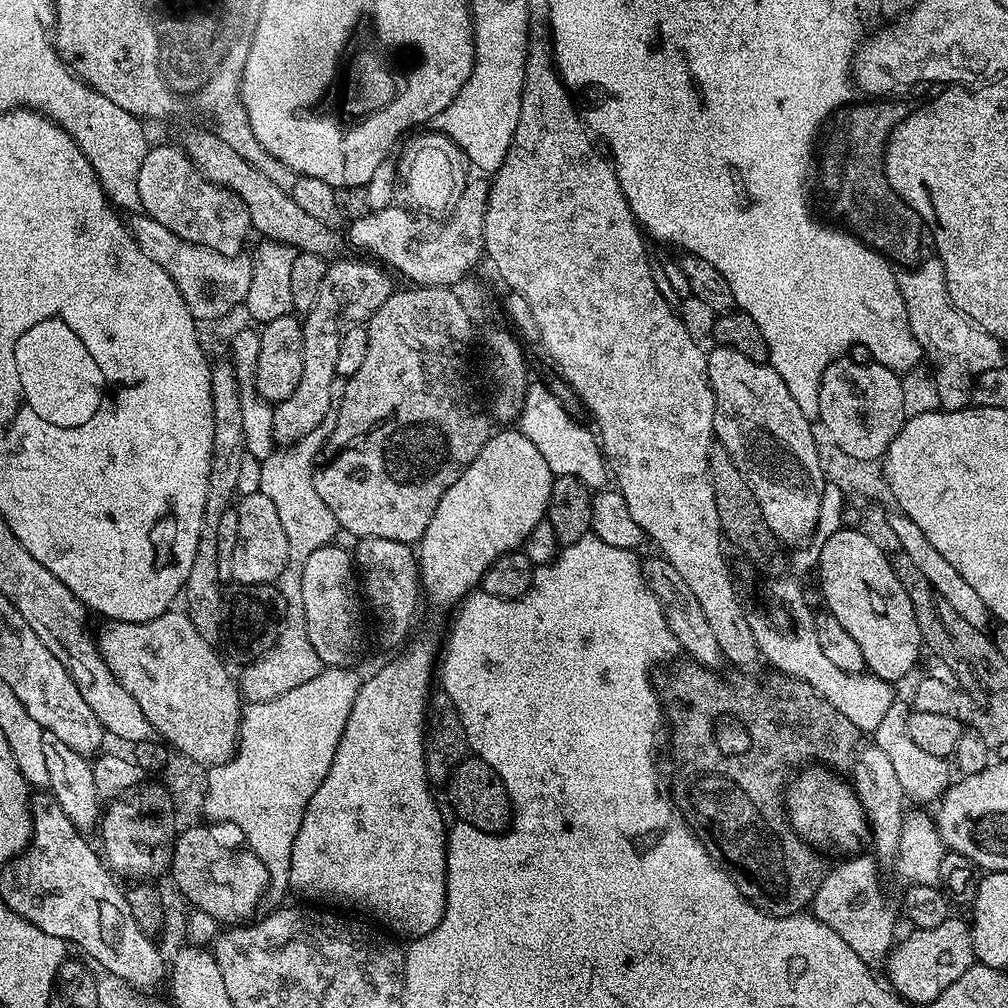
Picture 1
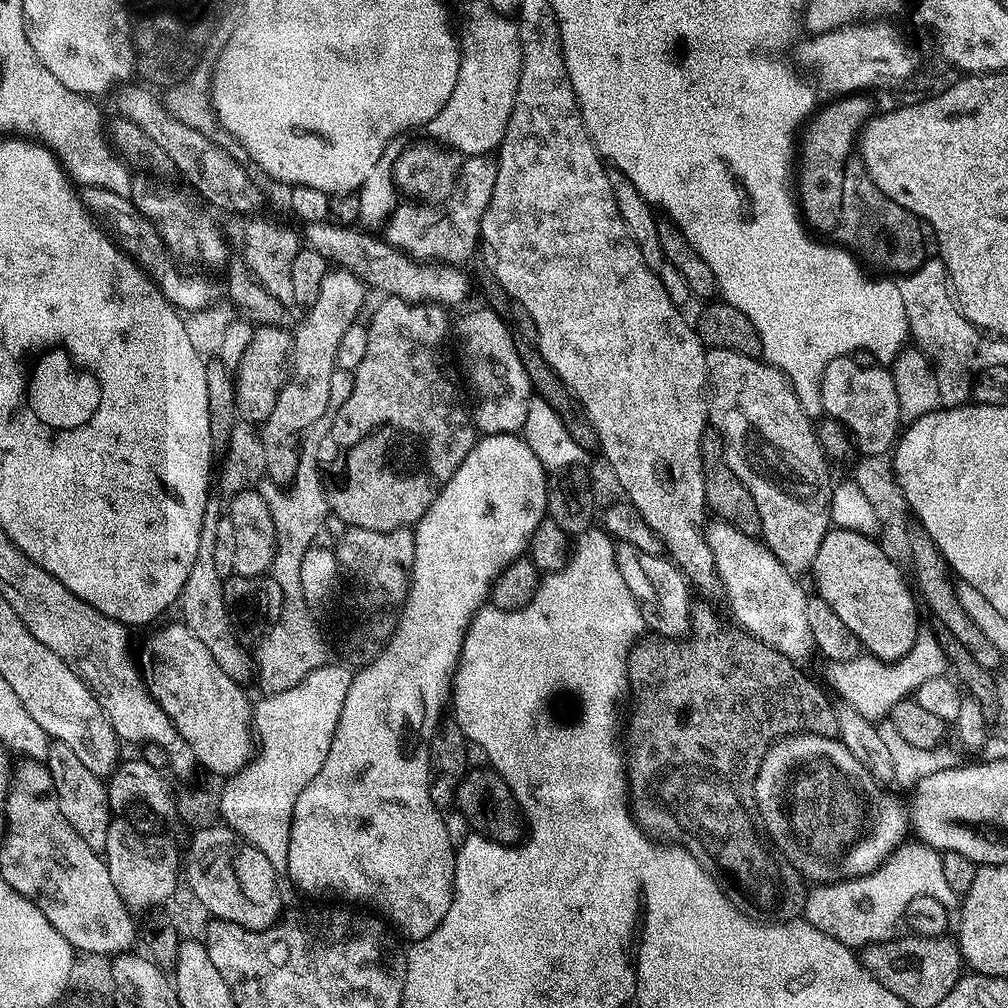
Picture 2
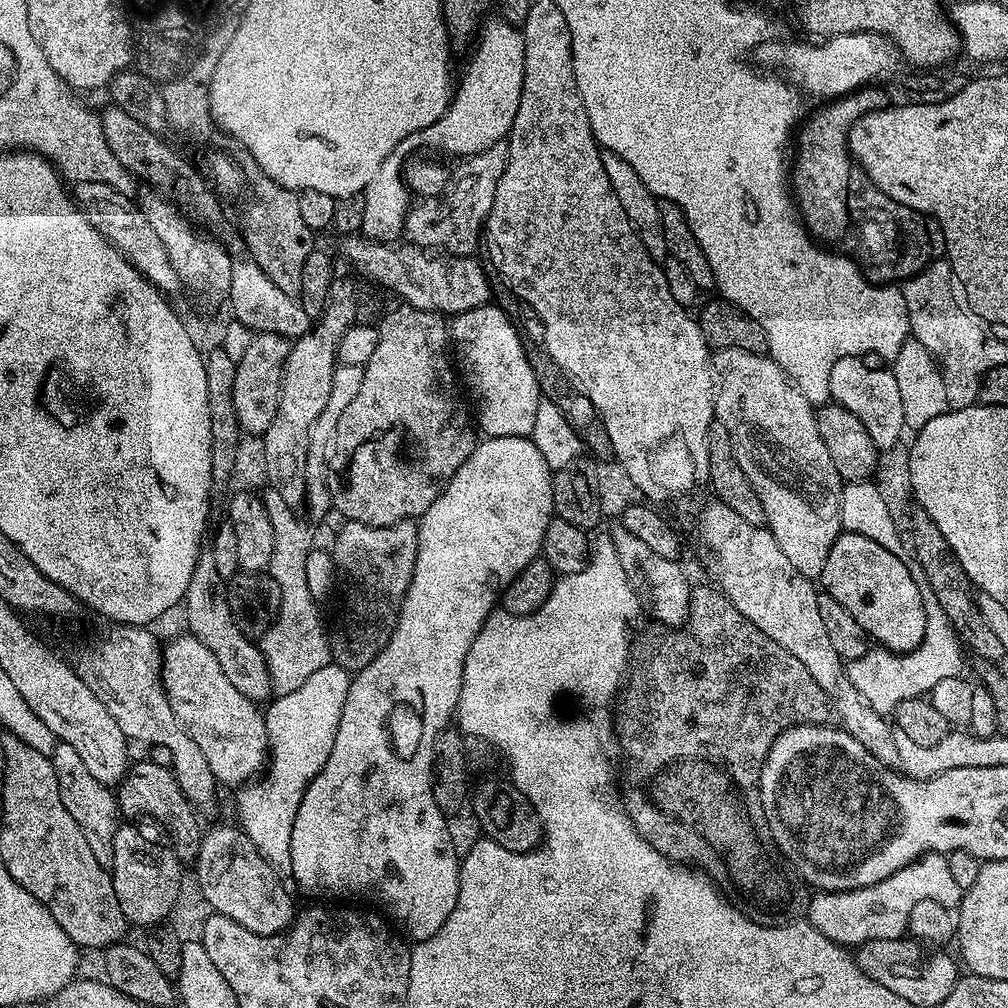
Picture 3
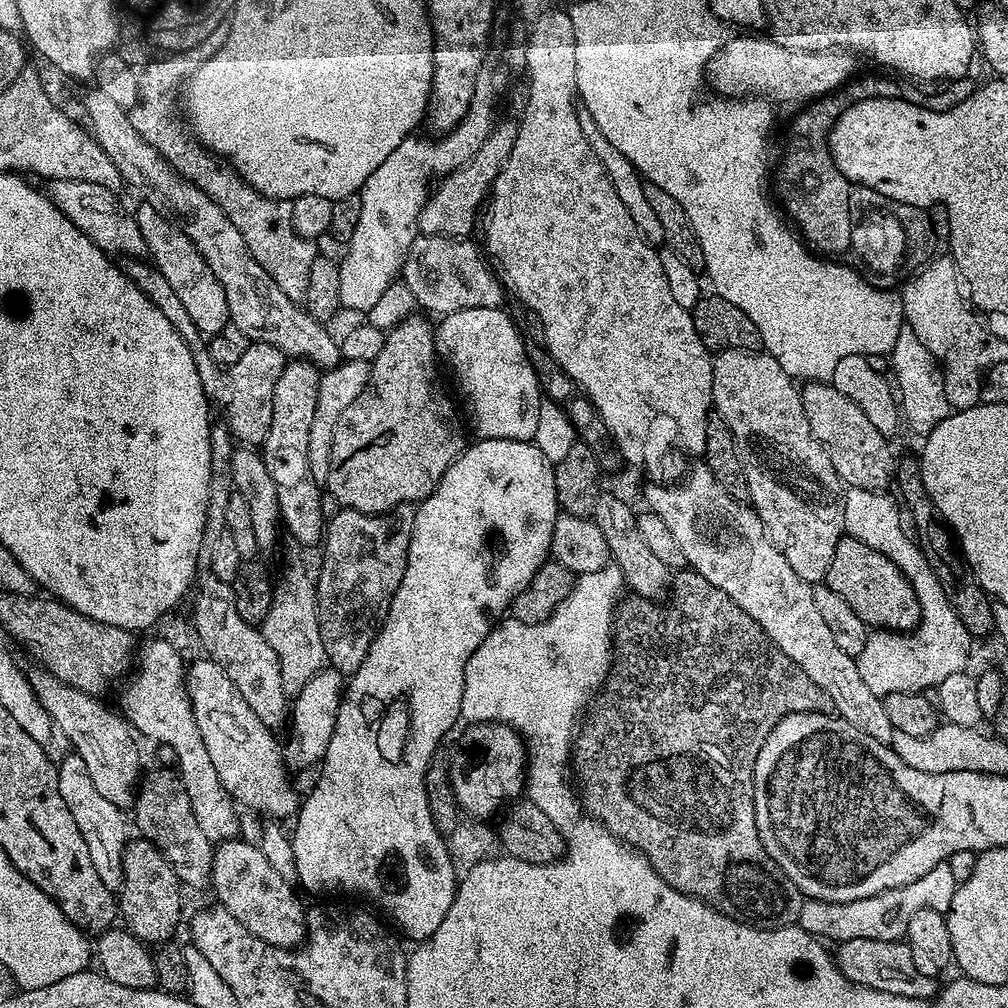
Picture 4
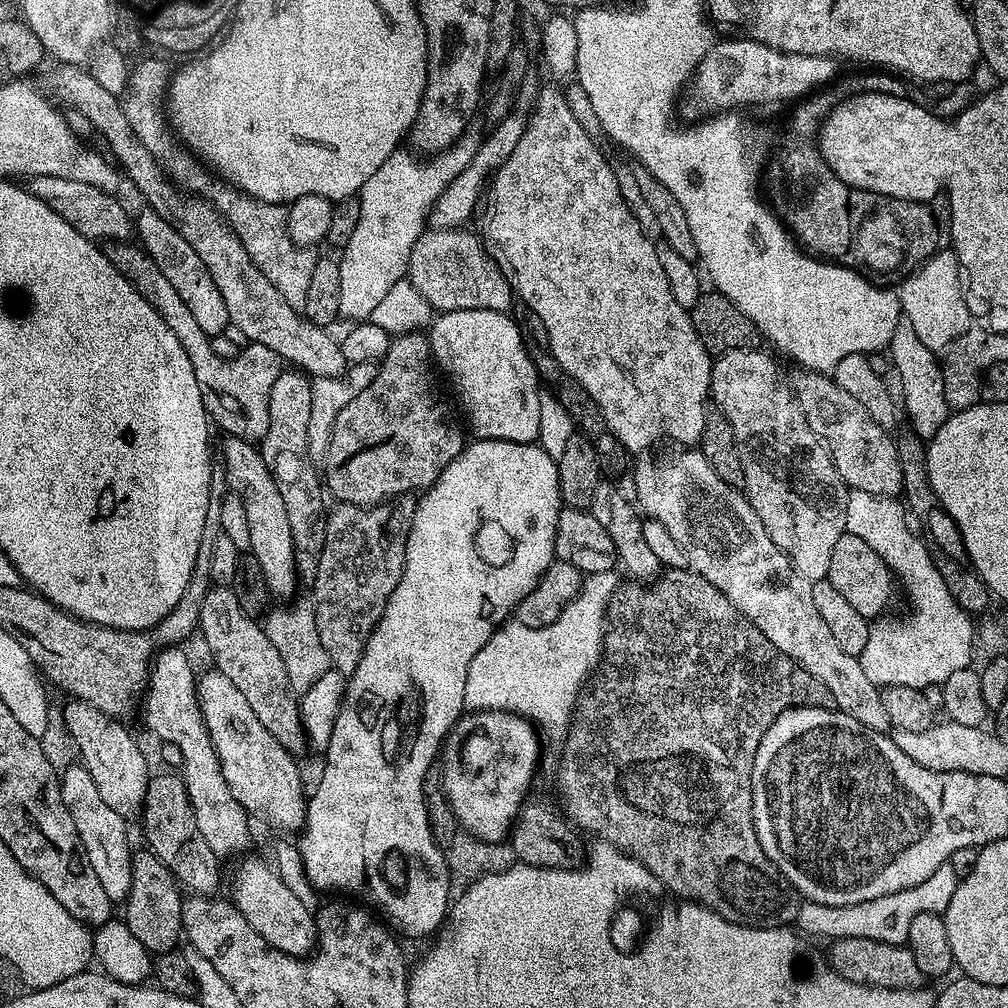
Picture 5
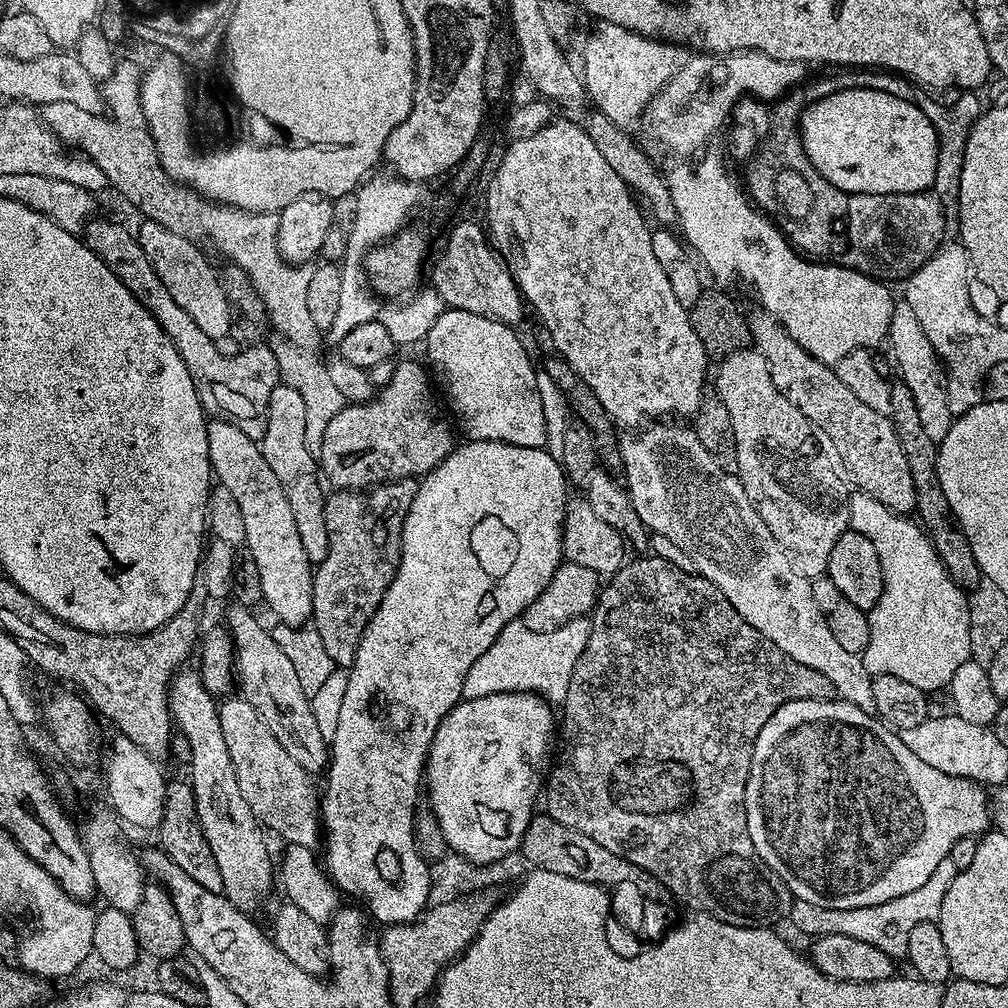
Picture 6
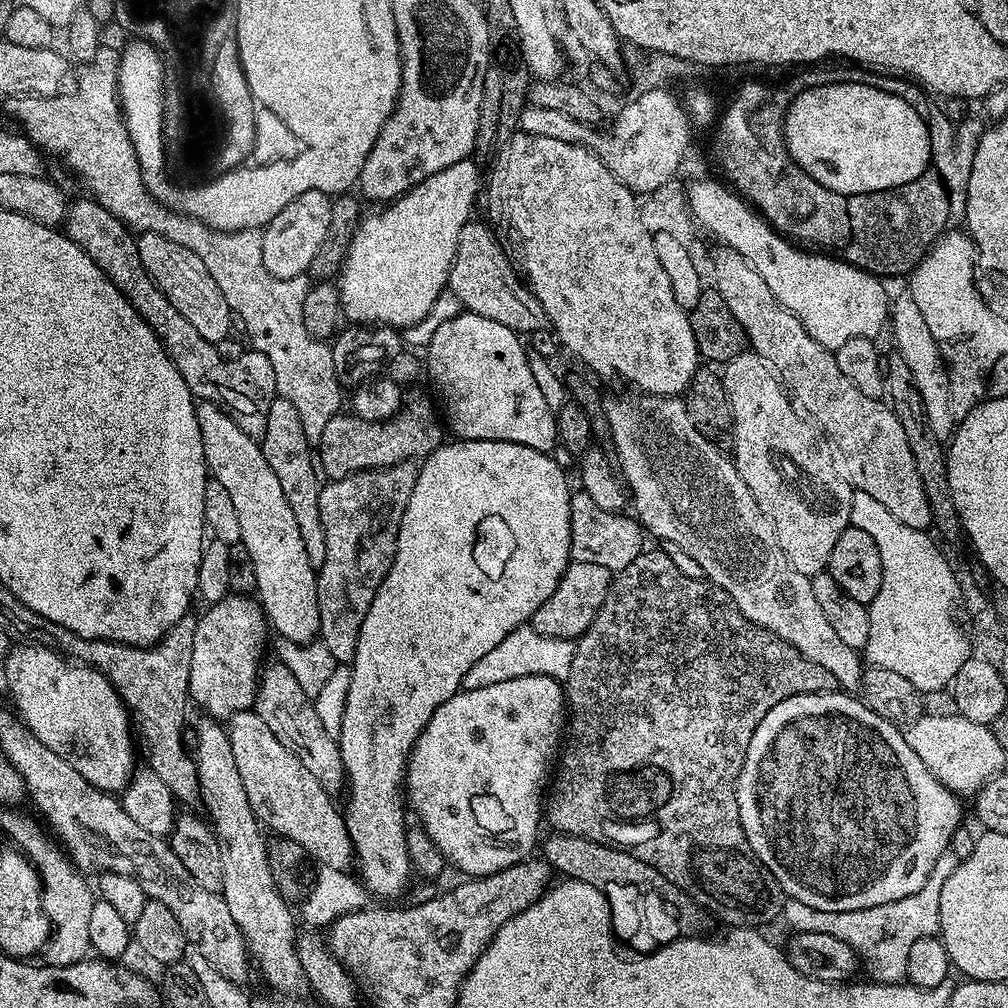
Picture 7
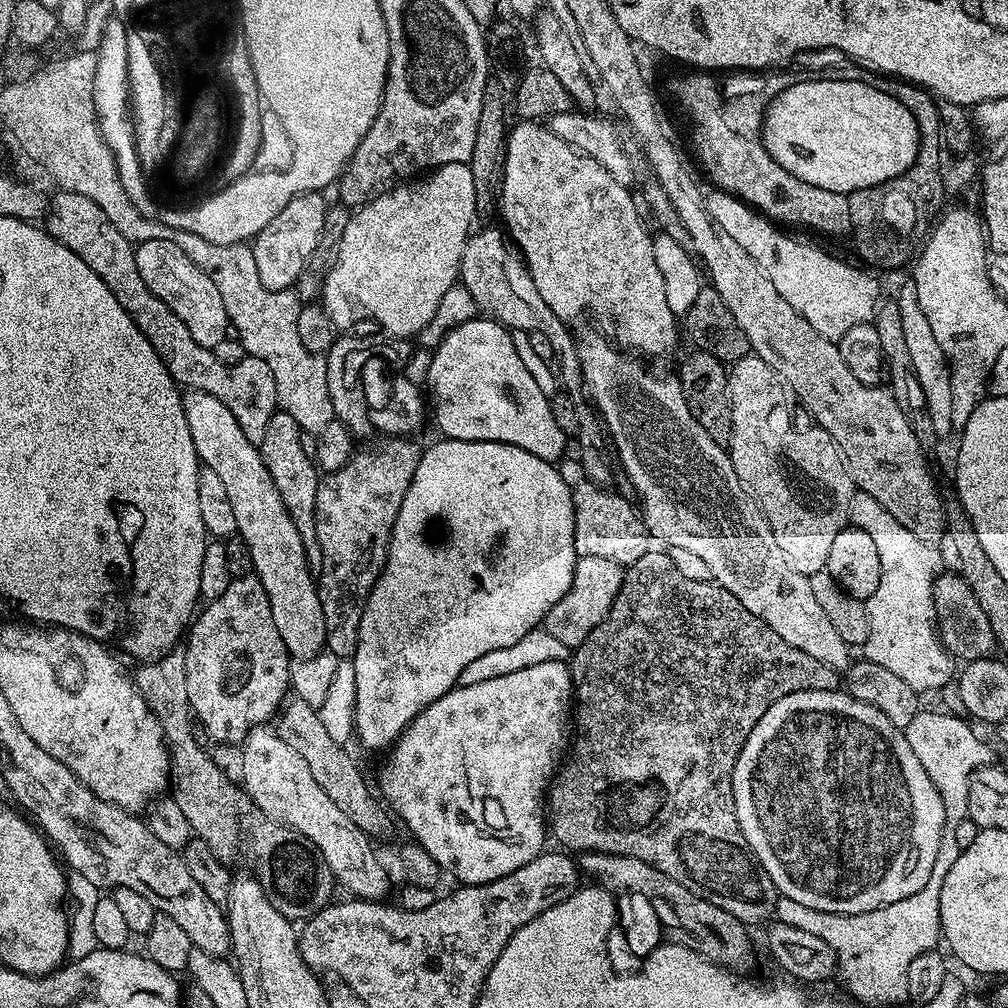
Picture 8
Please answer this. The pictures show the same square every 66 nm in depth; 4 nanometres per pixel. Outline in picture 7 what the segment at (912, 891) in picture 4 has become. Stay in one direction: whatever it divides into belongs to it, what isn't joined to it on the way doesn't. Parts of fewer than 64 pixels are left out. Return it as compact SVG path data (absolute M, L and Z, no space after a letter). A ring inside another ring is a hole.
M946 851L934 862L934 870L930 870L930 878L922 890L910 894L906 898L898 898L898 902L886 902L882 906L870 906L862 910L818 910L814 906L806 906L806 902L788 898L784 902L783 923L792 927L793 933L813 932L814 934L834 934L834 938L842 938L846 946L856 951L861 961L868 963L868 972L878 984L899 984L906 977L906 958L910 958L910 946L920 938L937 935L940 931L940 903L942 902L942 886L946 886L946 878L954 874L957 866L956 855Z

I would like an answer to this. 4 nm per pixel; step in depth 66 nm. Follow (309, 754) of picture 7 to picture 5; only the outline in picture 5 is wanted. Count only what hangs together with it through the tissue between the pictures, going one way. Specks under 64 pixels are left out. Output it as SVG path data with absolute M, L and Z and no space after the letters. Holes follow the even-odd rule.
M213 586L208 589L202 602L199 631L204 632L204 640L212 651L215 671L226 674L226 678L238 686L262 726L270 730L270 734L274 734L276 741L293 757L300 758L304 747L308 748L310 743L301 716L301 705L288 685L282 654L274 650L274 642L266 638L263 627L240 609L231 587Z

